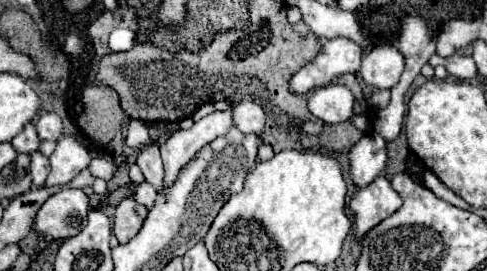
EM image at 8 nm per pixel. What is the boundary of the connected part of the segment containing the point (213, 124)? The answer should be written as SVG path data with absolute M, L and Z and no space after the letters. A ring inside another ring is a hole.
M215 111L201 121L197 121L189 131L175 131L163 145L161 145L161 159L165 167L165 185L163 189L169 189L173 181L177 181L179 171L195 157L199 149L203 149L207 143L211 143L215 137L227 133L227 129L233 125L231 111Z

